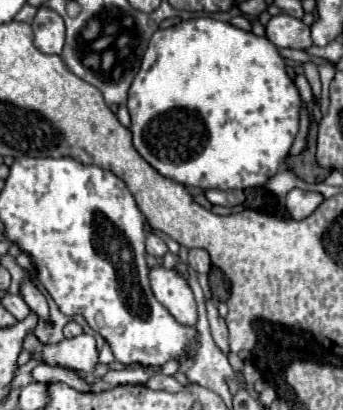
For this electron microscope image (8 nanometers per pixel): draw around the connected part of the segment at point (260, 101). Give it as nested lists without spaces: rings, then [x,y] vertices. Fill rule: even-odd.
[[[193,17],[193,19],[187,19],[187,21],[181,21],[173,27],[155,31],[155,35],[149,41],[147,53],[143,55],[141,69],[139,69],[139,73],[133,79],[133,85],[129,89],[127,109],[131,113],[131,133],[133,133],[135,149],[161,175],[165,175],[169,179],[175,179],[177,183],[195,185],[195,187],[201,187],[201,189],[209,189],[209,187],[249,189],[249,187],[265,185],[267,179],[271,179],[277,173],[279,165],[285,161],[285,157],[287,157],[287,153],[289,153],[289,149],[295,141],[295,135],[299,131],[301,97],[299,97],[299,91],[297,91],[295,83],[291,81],[291,77],[285,71],[285,59],[281,57],[279,49],[267,37],[257,37],[251,31],[243,31],[239,27],[233,27],[231,23],[223,23],[223,21],[217,21],[217,19],[211,19],[211,17]]]

